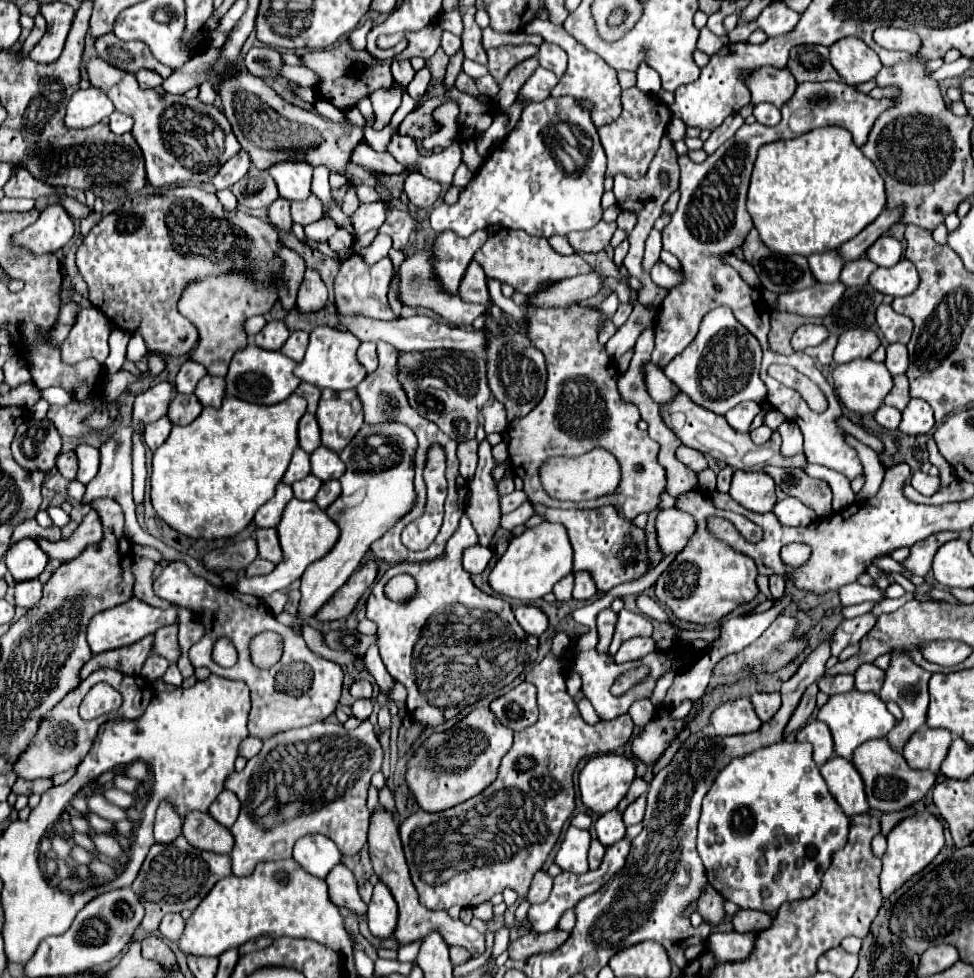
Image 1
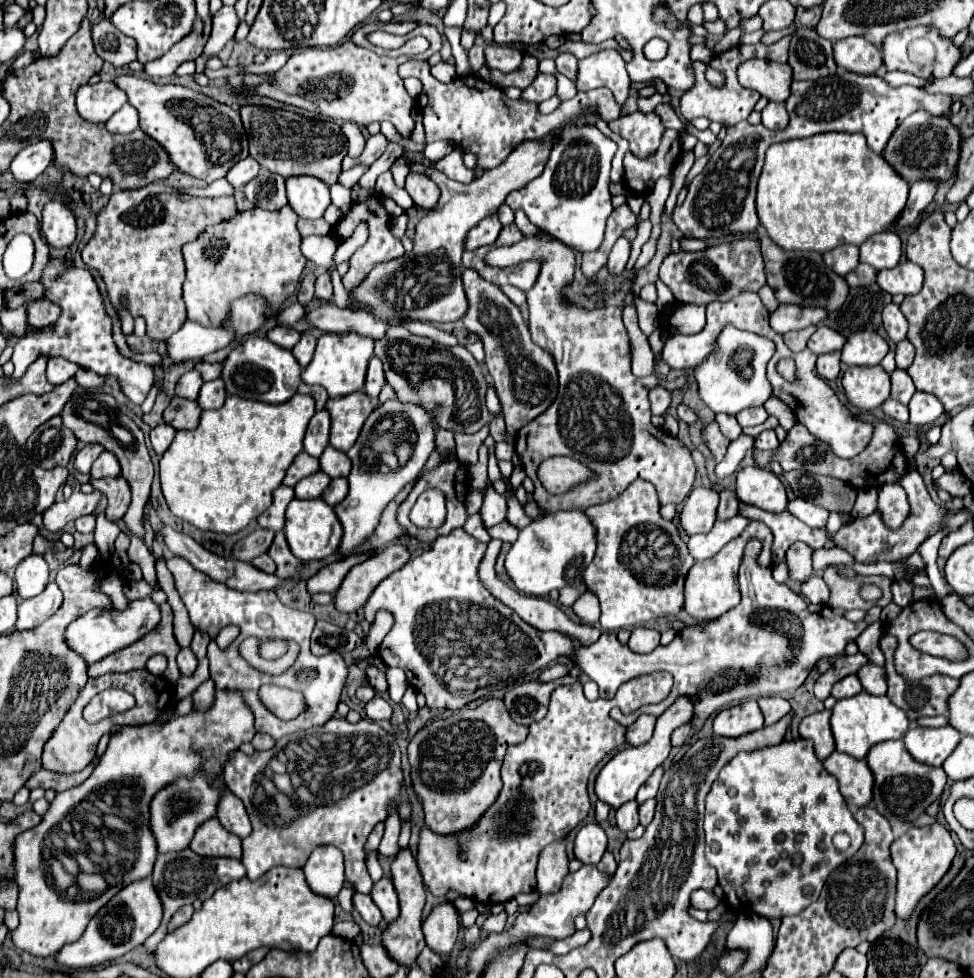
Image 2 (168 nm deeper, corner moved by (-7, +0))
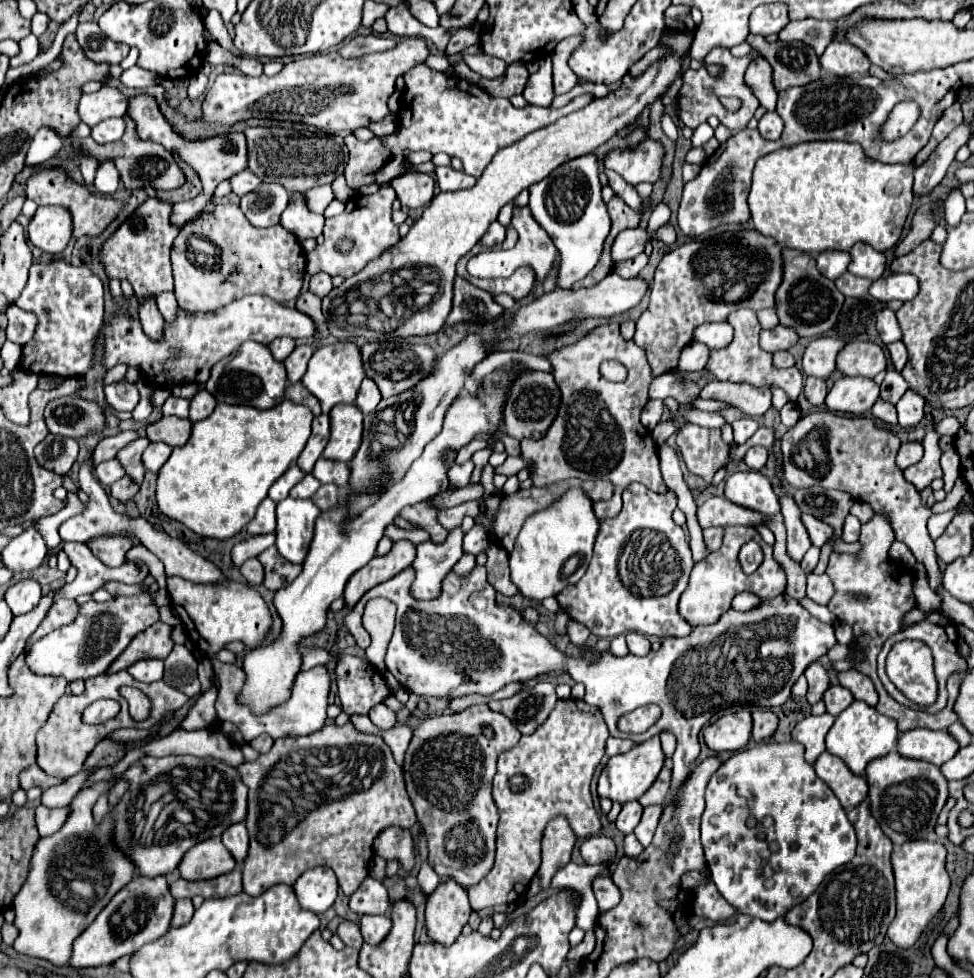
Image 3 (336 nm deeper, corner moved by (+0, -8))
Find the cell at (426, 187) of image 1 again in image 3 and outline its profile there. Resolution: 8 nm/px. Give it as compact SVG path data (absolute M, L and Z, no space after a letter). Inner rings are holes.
M408 172L394 178L390 184L396 190L398 200L406 208L422 208L434 196L434 180L428 174Z

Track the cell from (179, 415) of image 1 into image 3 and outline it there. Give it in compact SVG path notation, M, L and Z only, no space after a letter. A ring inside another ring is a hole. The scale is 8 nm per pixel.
M162 416L158 422L150 424L146 436L150 442L166 442L170 446L182 446L190 438L192 422L178 416Z

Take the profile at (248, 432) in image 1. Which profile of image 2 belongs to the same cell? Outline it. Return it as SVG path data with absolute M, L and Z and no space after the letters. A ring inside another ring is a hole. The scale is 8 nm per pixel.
M295 394L283 404L265 404L239 396L227 396L223 408L203 410L199 426L195 430L179 430L169 450L161 456L161 490L169 510L177 518L201 530L223 534L243 530L271 506L273 490L281 486L287 468L303 450L303 436L313 414L315 400L305 394Z

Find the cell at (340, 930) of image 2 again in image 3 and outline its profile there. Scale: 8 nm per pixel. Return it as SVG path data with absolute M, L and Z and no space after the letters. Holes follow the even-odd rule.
M342 922L340 926L338 926L338 930L336 930L336 934L340 936L340 940L346 944L346 946L350 946L350 948L360 948L362 946L362 934L360 934L360 926L358 924L354 924L354 922Z

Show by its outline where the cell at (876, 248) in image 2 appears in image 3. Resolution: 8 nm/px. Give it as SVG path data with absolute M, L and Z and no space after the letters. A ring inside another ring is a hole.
M858 242L850 250L852 262L848 266L848 272L856 276L864 276L870 280L878 280L886 270L886 256L878 250L874 250L866 242Z

